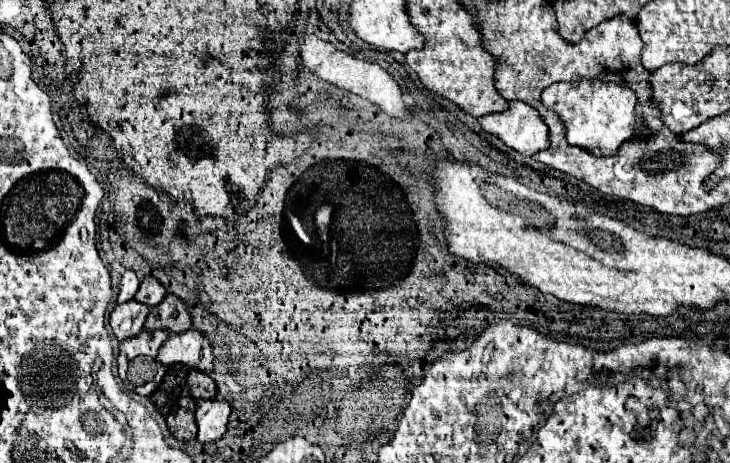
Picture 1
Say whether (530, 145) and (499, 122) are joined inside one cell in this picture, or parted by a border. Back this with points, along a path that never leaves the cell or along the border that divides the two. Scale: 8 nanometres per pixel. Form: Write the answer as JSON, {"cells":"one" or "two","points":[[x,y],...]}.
{"cells":"one","points":[[512,138]]}

